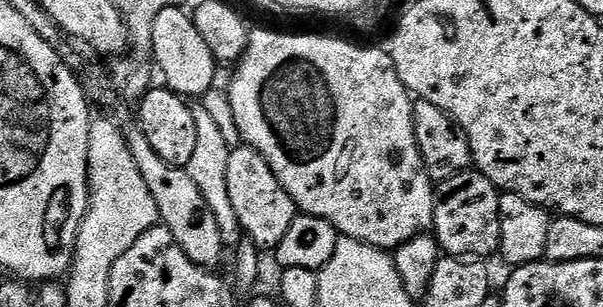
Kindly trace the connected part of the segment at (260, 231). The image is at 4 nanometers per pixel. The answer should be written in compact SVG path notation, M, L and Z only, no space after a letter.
M246 146L232 147L229 154L228 192L246 239L252 240L261 250L274 250L281 238L285 238L289 226L293 226L297 209L293 198L289 198L281 182L277 182L277 174L273 174L269 162L265 162L257 150Z

